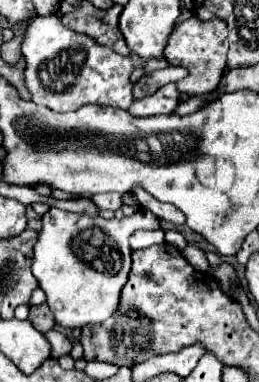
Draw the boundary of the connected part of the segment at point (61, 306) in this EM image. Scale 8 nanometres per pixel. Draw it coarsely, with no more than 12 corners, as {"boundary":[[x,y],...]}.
{"boundary":[[52,206],[32,274],[56,324],[116,312],[128,238],[160,228],[140,208],[90,218]]}

